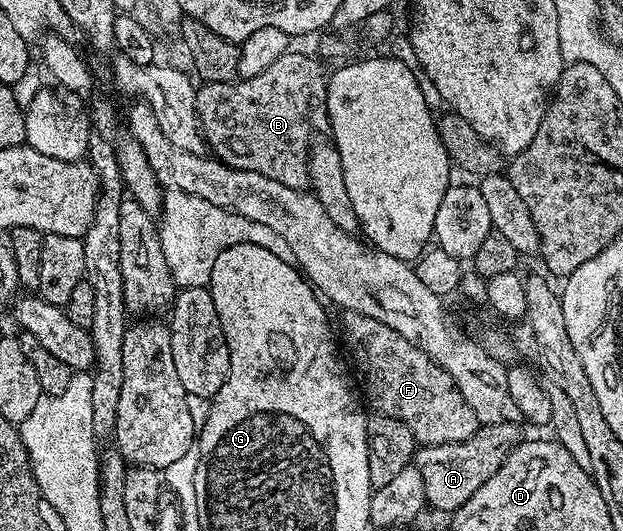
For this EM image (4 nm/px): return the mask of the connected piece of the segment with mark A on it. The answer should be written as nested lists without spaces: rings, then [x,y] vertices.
[[[489,423],[481,426],[473,438],[461,443],[443,443],[437,447],[421,446],[414,456],[414,463],[422,473],[422,481],[428,498],[427,506],[451,513],[457,511],[462,505],[466,505],[466,501],[470,501],[470,497],[474,497],[474,493],[478,493],[478,489],[482,489],[482,485],[490,481],[494,473],[498,473],[502,461],[506,461],[506,457],[522,442],[520,429],[522,429],[520,423]]]

